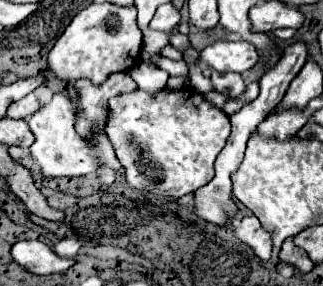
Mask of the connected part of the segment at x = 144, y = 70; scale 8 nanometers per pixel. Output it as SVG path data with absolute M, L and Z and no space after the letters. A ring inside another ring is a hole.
M139 62L135 66L135 70L131 72L131 78L137 82L137 86L141 90L145 90L147 94L157 94L161 90L167 88L167 80L169 80L169 74L161 68L153 68L153 66L147 66L143 62Z

